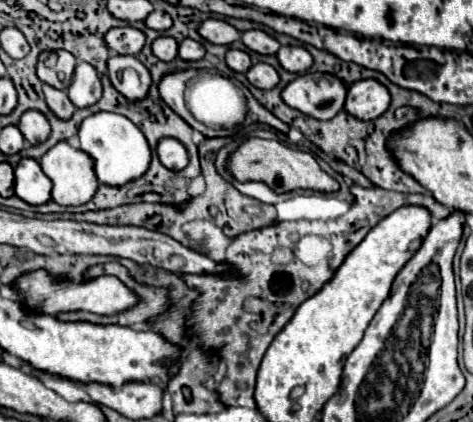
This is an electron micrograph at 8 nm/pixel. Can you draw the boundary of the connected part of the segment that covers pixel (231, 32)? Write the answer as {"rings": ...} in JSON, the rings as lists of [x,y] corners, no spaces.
{"rings":[[[217,18],[205,20],[205,22],[199,26],[199,34],[201,34],[205,40],[213,42],[213,44],[225,44],[225,46],[241,38],[241,34],[239,34],[229,22],[217,20]]]}

